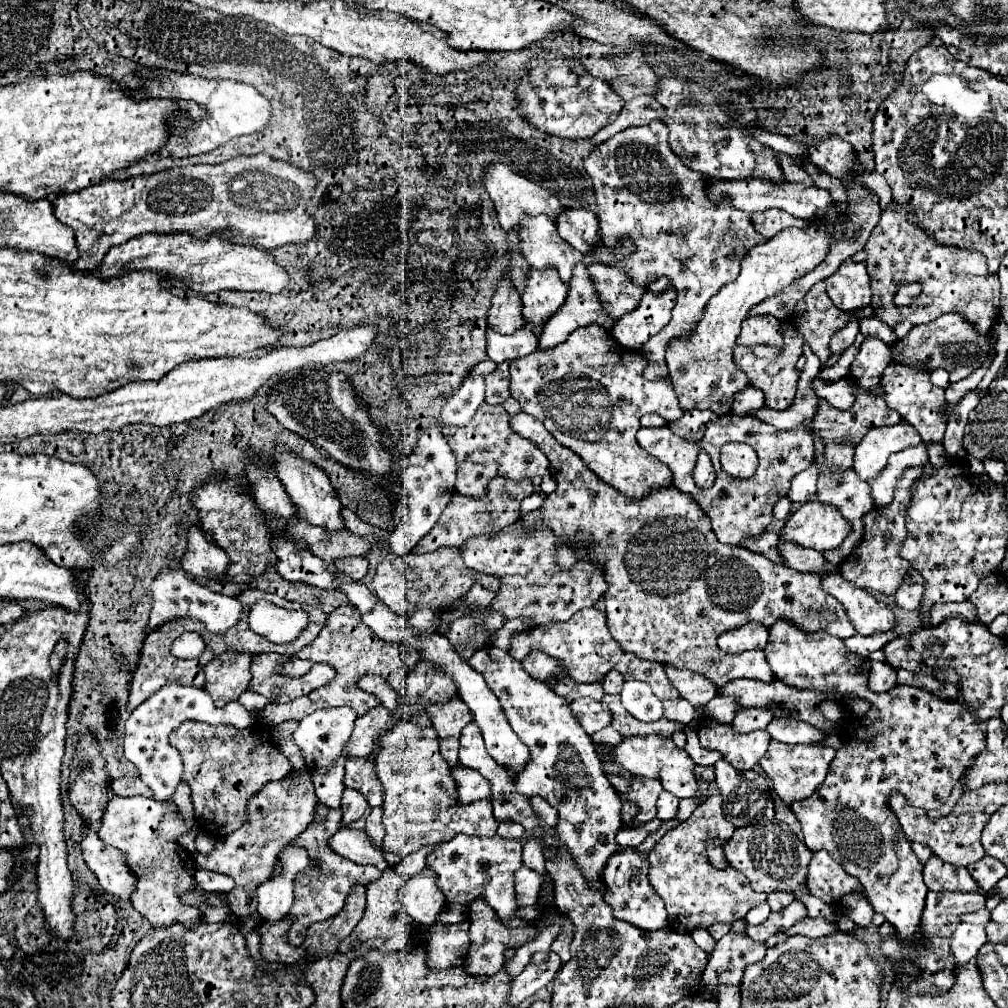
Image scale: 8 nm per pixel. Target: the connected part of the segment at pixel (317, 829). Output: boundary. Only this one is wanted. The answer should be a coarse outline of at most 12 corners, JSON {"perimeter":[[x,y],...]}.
{"perimeter":[[341,807],[291,841],[309,853],[293,881],[287,943],[341,913],[351,887],[381,875],[333,853]]}

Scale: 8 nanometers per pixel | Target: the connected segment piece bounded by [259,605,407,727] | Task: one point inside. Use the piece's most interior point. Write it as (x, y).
(347, 644)

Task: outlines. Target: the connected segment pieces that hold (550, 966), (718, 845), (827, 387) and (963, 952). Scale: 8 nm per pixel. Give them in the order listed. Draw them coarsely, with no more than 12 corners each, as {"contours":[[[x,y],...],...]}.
{"contours":[[[553,951],[535,953],[511,981],[509,1005],[545,987],[559,969]],[[719,839],[707,841],[707,857],[715,869],[729,867]],[[845,379],[811,386],[818,397],[847,410],[854,403],[854,387]],[[957,925],[951,941],[955,963],[973,959],[985,943],[983,925]]]}

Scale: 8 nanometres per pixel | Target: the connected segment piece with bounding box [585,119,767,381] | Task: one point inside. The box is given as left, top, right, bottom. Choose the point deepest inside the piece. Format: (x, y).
(642, 191)

